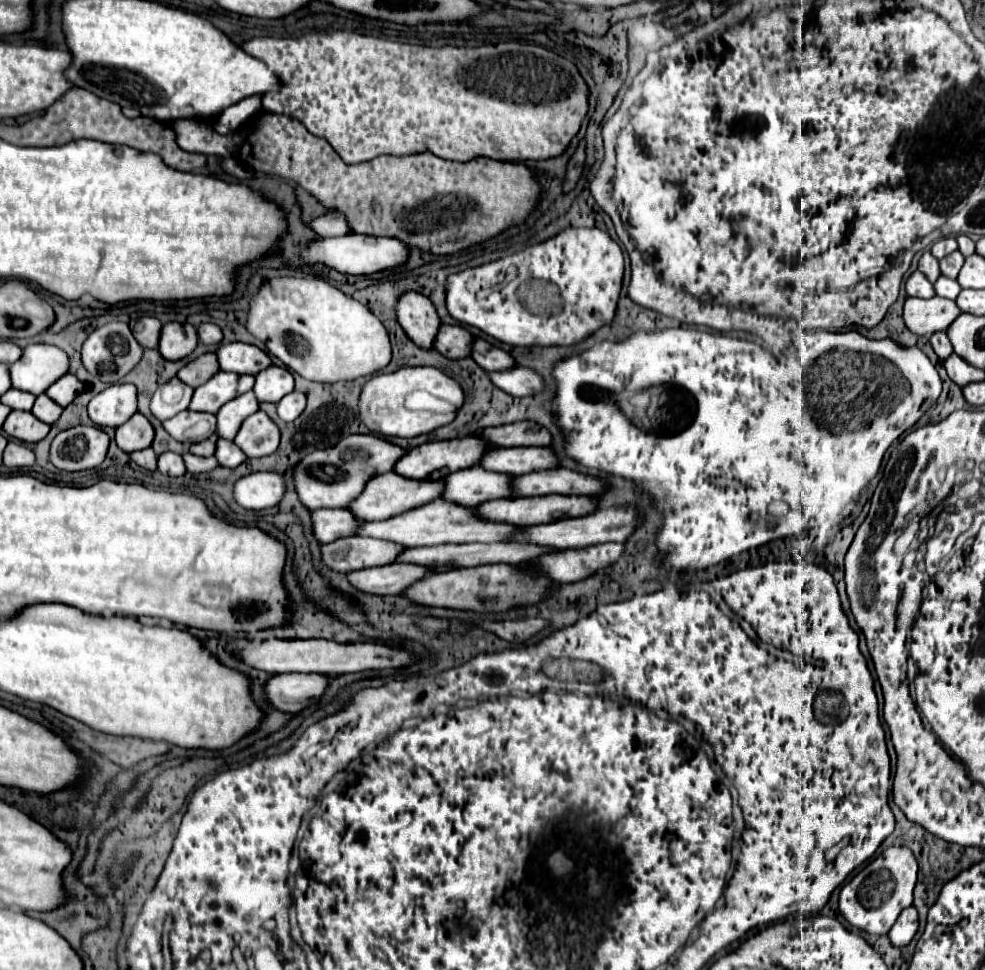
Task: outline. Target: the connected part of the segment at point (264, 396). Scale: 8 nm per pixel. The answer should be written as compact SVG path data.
M271 365L255 375L253 393L259 403L279 403L287 393L293 391L293 377L285 367Z

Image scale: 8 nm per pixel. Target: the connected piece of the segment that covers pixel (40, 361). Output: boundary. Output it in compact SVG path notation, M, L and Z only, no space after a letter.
M31 343L23 349L21 359L9 365L11 385L33 395L41 395L55 379L67 373L67 355L53 345Z

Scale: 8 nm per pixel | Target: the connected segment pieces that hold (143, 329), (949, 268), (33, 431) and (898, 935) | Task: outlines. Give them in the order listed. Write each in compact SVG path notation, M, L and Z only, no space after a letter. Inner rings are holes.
M143 315L135 321L131 321L131 331L135 339L139 341L141 347L151 347L155 349L159 343L159 331L161 331L161 321L149 315Z
M953 251L951 255L943 257L943 259L939 261L941 273L943 273L945 277L957 279L957 273L959 273L959 269L961 269L961 265L963 265L963 259L965 259L965 257L963 257L959 251Z
M11 411L3 429L11 437L17 437L25 443L37 443L49 433L49 425L35 419L35 415L29 411Z
M907 907L899 915L899 919L895 921L895 925L891 927L889 941L891 941L893 947L903 949L903 947L907 947L911 943L911 939L913 939L915 933L917 933L917 911L915 911L915 907Z

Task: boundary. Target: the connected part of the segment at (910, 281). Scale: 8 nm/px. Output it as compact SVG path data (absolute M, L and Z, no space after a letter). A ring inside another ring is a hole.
M913 271L905 281L905 291L911 297L933 297L933 285L927 281L927 277L921 271Z

